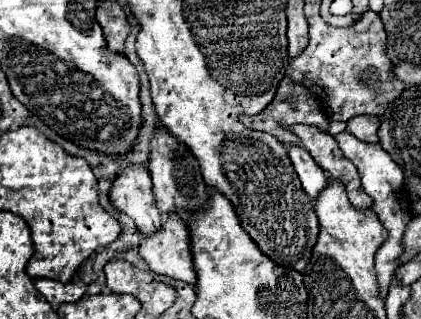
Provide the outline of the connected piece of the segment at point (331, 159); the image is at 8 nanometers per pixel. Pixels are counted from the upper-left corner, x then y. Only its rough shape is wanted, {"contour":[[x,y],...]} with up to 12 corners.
{"contour":[[296,124],[302,146],[344,182],[352,206],[372,206],[356,166],[344,158],[334,136]]}

